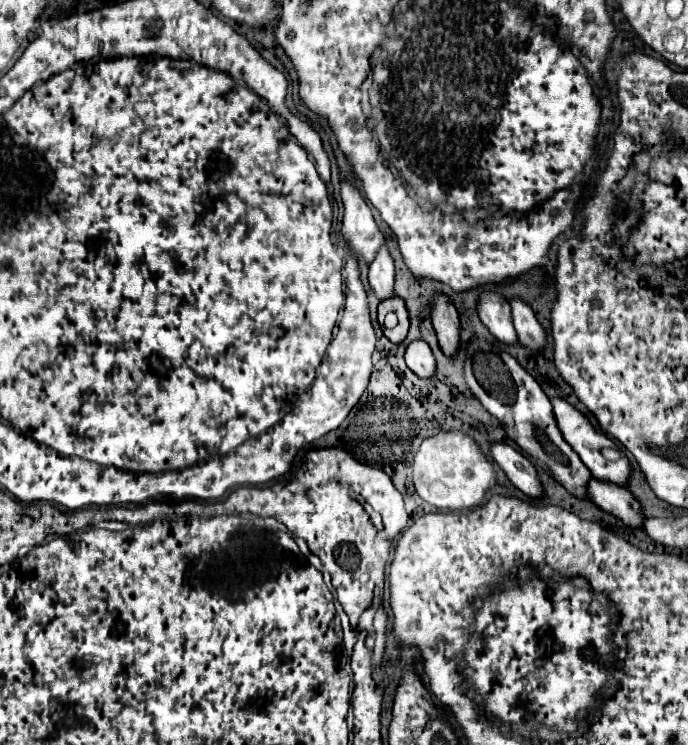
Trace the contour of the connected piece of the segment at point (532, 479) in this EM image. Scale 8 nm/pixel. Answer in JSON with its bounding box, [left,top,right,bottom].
[492,444,544,498]

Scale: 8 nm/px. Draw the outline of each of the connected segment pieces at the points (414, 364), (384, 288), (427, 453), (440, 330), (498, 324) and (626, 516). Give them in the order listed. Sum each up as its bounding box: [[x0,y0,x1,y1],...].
[[406,340,436,378],[368,246,394,302],[414,430,496,510],[432,296,460,360],[478,292,518,344],[588,478,646,530]]

